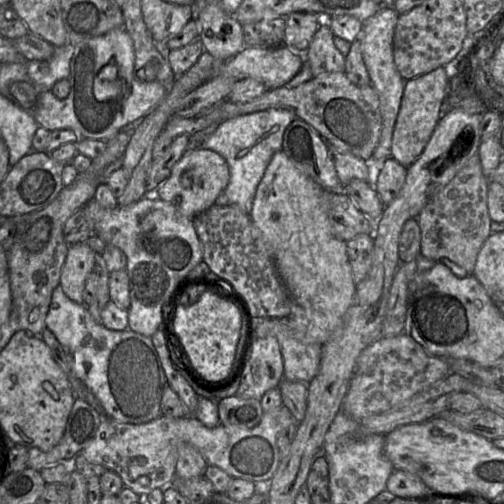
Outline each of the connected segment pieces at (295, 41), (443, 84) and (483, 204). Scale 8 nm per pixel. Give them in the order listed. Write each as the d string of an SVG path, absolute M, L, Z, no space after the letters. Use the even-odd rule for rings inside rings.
M295 11L286 16L283 44L292 51L306 51L317 28L322 23L322 16L307 11Z
M439 67L427 74L405 81L402 101L398 112L392 143L391 156L408 167L423 152L442 117L441 106L448 96L450 68Z
M475 154L455 177L421 210L417 220L421 231L420 254L439 261L448 258L471 275L478 253L491 235L487 195L489 180L484 175L479 154Z

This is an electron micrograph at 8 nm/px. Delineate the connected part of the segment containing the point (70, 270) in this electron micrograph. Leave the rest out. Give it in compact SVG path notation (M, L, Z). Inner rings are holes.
M85 242L69 246L59 286L73 302L84 304L83 291L87 277L95 269L99 255Z

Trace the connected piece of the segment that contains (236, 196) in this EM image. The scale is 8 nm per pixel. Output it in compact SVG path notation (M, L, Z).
M275 108L239 115L219 124L201 146L220 154L229 166L230 180L216 199L216 205L235 205L250 215L257 187L267 165L272 156L282 150L284 132L296 118L296 114L290 109Z

